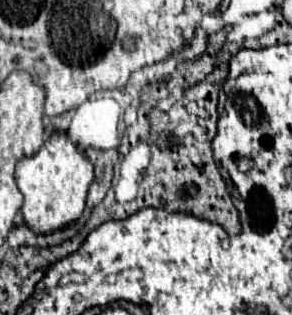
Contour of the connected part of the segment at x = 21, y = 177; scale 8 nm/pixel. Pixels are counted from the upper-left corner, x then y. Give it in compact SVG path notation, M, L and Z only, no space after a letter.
M50 133L40 151L28 159L22 159L16 167L16 185L24 195L22 217L26 227L36 235L50 235L76 223L82 217L92 181L94 171L84 153L72 145L66 133Z

